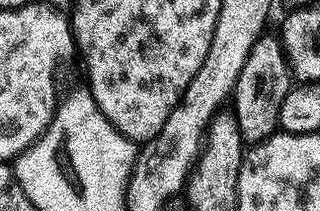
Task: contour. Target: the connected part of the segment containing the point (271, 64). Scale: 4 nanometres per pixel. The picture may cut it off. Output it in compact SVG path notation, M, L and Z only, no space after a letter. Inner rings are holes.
M275 33L272 34L261 34L254 48L250 48L250 56L246 56L246 64L242 64L242 72L238 76L236 88L230 99L240 136L248 144L262 142L271 134L277 133L277 118L282 100L286 100L294 85L292 67L287 55L284 54L284 43Z

